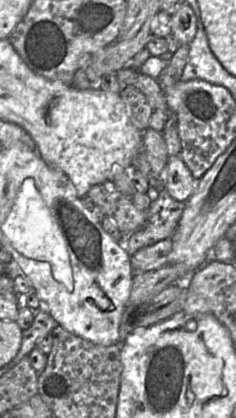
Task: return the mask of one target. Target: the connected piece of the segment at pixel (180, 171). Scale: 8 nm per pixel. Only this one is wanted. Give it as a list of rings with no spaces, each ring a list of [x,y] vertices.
[[[180,154],[168,157],[165,168],[165,188],[173,199],[186,202],[194,193],[196,183]]]

